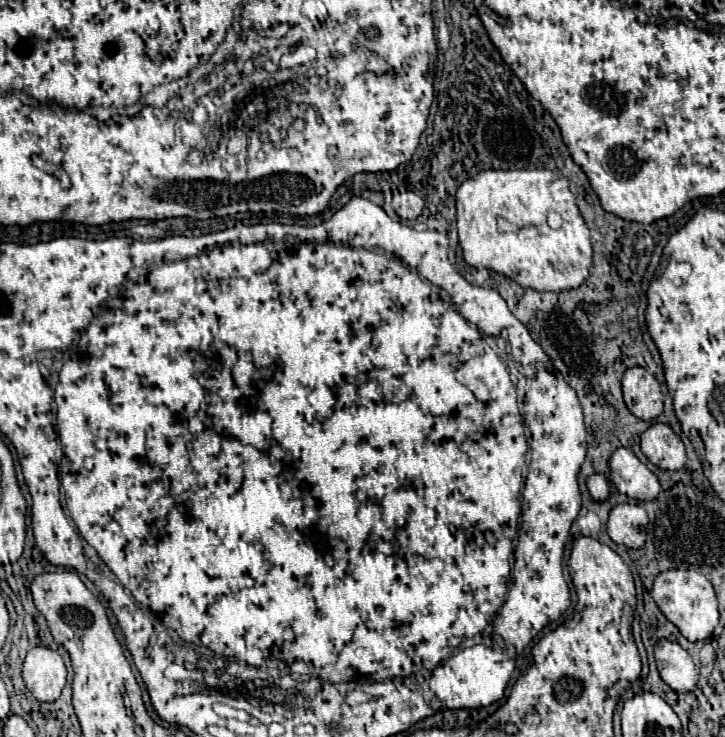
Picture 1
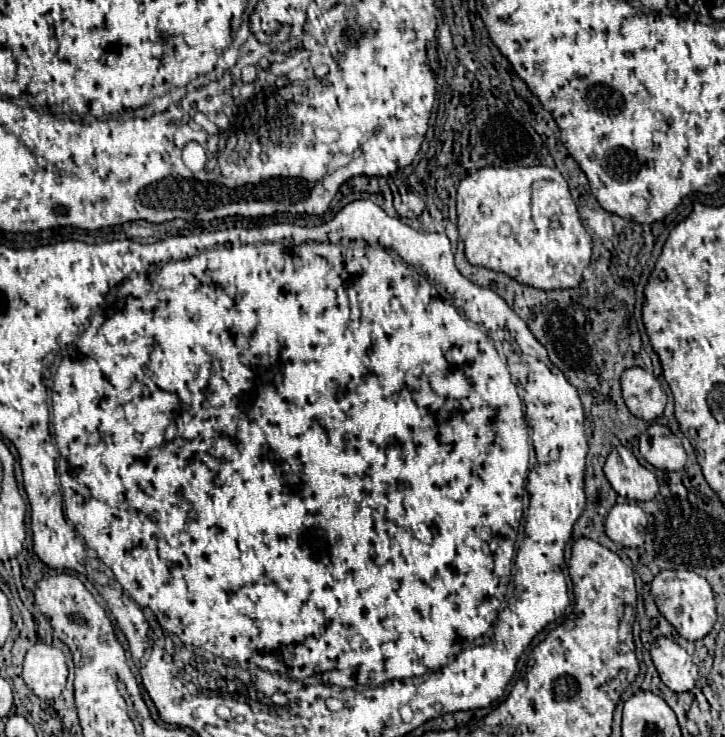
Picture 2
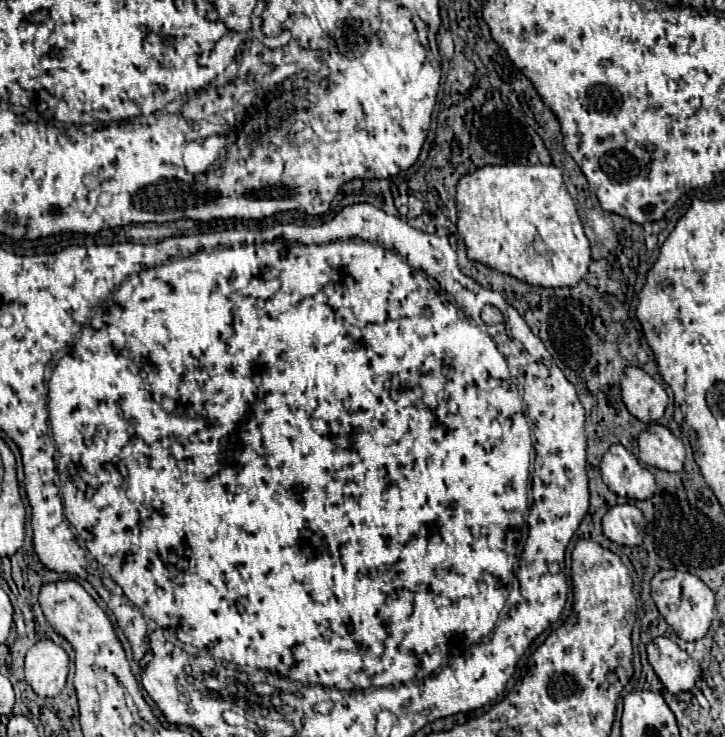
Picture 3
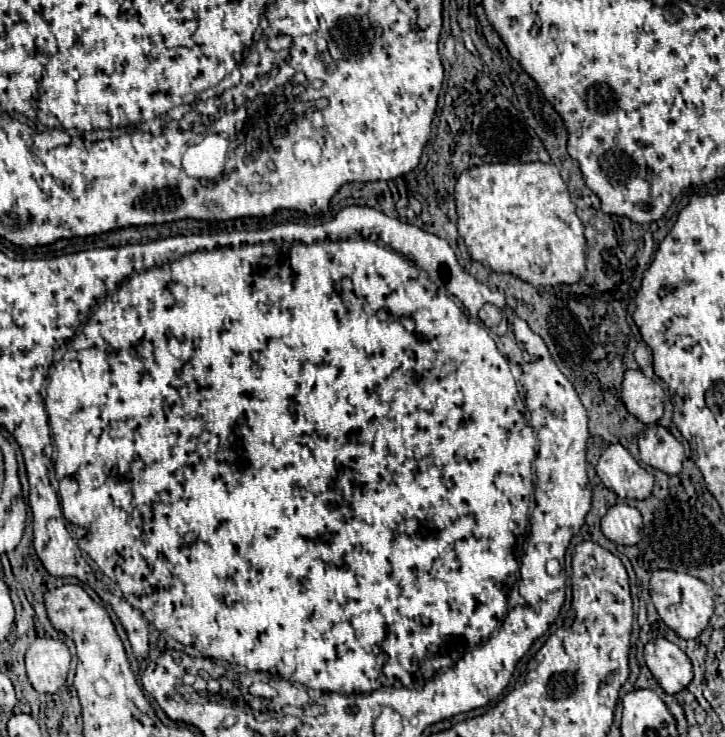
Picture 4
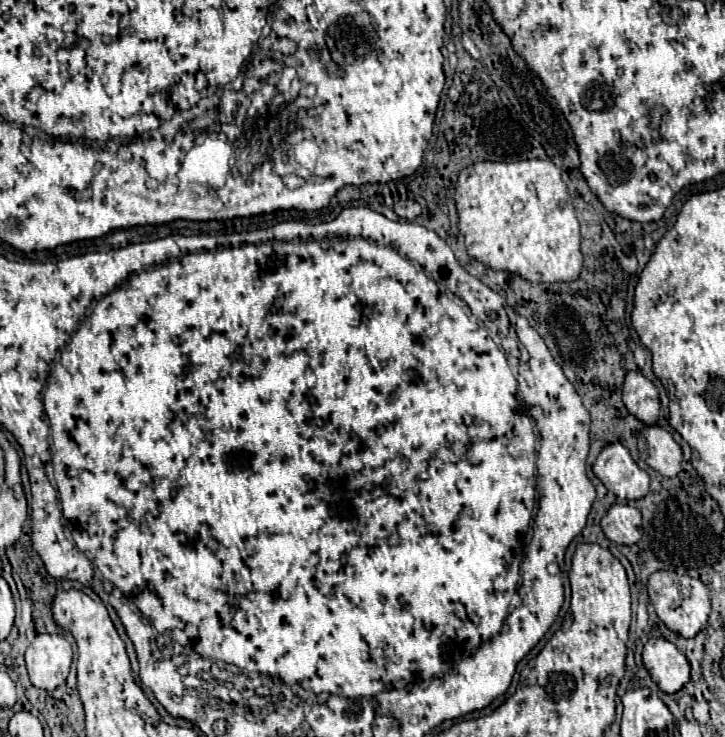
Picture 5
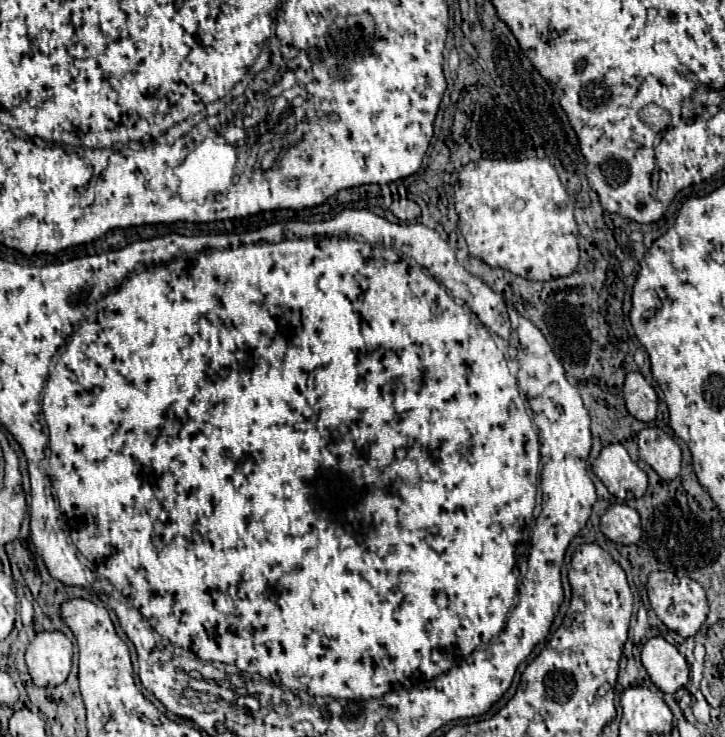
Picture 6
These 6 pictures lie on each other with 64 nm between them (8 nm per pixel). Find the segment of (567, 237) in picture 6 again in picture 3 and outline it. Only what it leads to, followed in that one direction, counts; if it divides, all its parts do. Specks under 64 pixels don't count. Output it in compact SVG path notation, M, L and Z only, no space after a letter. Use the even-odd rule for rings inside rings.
M512 164L484 166L472 174L464 174L456 186L457 232L466 244L468 258L482 262L498 272L510 274L522 282L542 288L576 286L590 264L590 244L584 234L582 220L570 198L562 172L544 164Z

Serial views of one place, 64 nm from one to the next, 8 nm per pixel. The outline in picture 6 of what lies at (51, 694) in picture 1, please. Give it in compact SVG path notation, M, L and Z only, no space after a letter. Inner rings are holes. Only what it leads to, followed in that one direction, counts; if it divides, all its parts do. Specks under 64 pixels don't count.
M40 632L40 634L36 634L36 638L30 642L30 646L26 650L26 664L28 664L28 670L30 670L34 684L48 686L48 688L62 684L68 678L70 668L72 668L72 650L74 650L72 640L62 632Z

